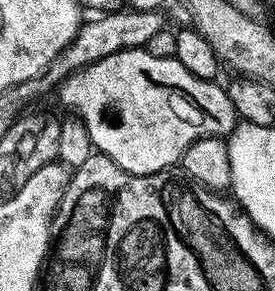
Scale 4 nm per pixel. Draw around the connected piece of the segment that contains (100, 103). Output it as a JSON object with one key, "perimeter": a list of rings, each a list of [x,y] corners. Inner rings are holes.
{"perimeter":[[[146,49],[121,50],[81,67],[64,80],[64,95],[80,110],[77,111],[79,118],[83,119],[92,138],[93,148],[99,154],[110,156],[122,169],[135,175],[153,175],[175,168],[184,156],[184,151],[201,136],[224,137],[231,132],[238,116],[227,90],[223,86],[220,88],[216,81],[205,81],[196,89],[195,77],[184,67],[178,71],[176,67],[179,64],[175,57],[154,57]],[[158,81],[190,83],[190,95],[194,95],[196,105],[192,105],[186,114],[179,111],[178,103],[174,103],[178,101],[178,97],[174,97],[178,93],[158,85]],[[200,107],[204,109],[203,113],[212,113],[206,117],[206,125],[202,125]],[[178,123],[182,123],[182,131],[188,131],[188,135],[168,135],[168,129],[174,125],[178,127]]]}

